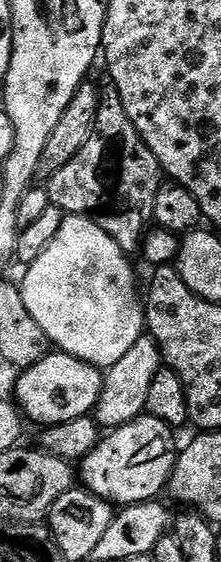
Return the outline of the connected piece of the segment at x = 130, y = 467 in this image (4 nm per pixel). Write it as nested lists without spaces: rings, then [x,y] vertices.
[[[136,417],[118,429],[108,430],[79,463],[79,481],[96,497],[114,506],[134,505],[160,498],[166,492],[177,462],[178,434],[163,419]]]

